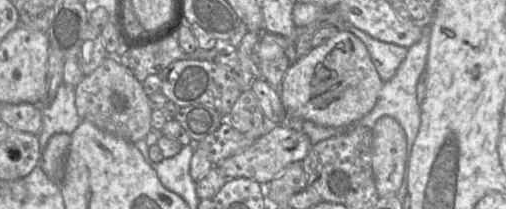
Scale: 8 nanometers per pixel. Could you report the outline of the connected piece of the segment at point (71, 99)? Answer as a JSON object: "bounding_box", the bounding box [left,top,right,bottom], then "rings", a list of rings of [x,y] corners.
{"bounding_box":[37,83,82,150],"rings":[[[62,83],[51,103],[42,109],[42,128],[37,135],[42,150],[52,135],[71,135],[82,122],[75,104],[75,87]]]}

